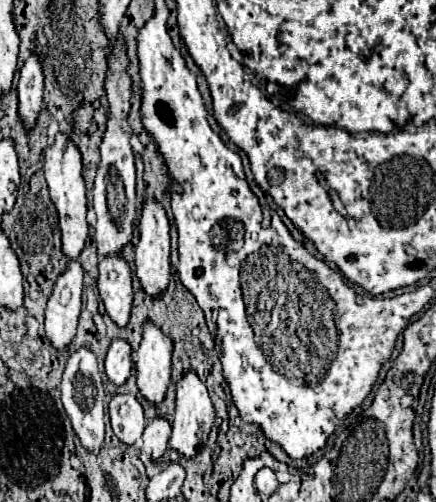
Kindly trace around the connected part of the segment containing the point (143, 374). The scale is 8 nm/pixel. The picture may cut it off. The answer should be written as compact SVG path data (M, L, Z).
M145 322L141 346L137 350L137 386L139 392L151 402L159 404L165 396L171 378L173 340L153 322Z

